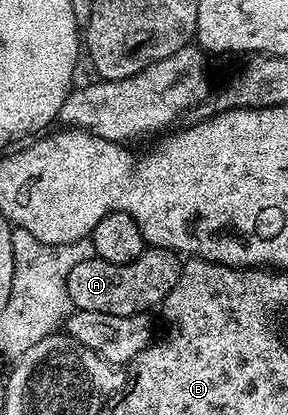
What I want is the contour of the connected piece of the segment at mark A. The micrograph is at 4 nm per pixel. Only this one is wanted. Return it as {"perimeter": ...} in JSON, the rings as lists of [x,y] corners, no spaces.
{"perimeter":[[[156,246],[146,247],[135,262],[112,264],[96,258],[87,262],[79,262],[75,270],[67,278],[67,290],[77,310],[95,310],[99,314],[115,314],[116,316],[139,316],[148,313],[148,308],[164,305],[167,294],[179,282],[179,274],[183,260],[170,248]]]}

